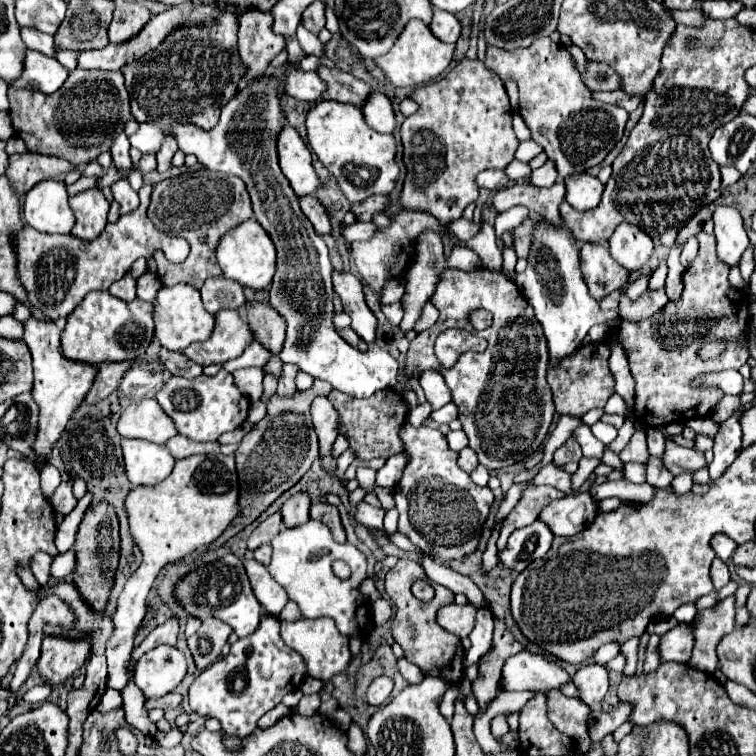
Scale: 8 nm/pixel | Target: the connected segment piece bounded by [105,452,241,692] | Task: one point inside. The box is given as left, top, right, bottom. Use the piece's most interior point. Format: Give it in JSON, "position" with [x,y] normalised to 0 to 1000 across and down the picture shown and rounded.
{"position":[253,673]}

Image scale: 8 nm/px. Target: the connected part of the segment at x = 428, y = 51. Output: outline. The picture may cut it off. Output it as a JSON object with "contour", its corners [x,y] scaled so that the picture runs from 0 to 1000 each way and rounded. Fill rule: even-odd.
{"contour":[[[544,26],[544,29],[536,34],[536,40],[533,40],[533,45],[528,48],[528,53],[522,56],[522,61],[520,61],[512,71],[496,77],[496,82],[499,82],[501,90],[512,98],[512,103],[517,106],[517,111],[520,111],[522,116],[557,114],[557,111],[565,111],[565,108],[575,106],[578,101],[586,98],[586,93],[589,93],[589,90],[597,85],[597,79],[599,79],[599,66],[602,66],[602,61],[578,53],[578,50],[573,48],[573,42],[567,40],[565,32],[560,32],[557,26]]]}

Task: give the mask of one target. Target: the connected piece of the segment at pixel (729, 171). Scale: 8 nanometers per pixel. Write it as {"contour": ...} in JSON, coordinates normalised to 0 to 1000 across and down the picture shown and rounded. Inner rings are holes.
{"contour":[[[956,220],[954,222],[954,243],[956,246],[967,246],[967,243],[972,243],[975,238],[980,235],[980,230],[978,230],[978,225],[970,225],[970,220]]]}

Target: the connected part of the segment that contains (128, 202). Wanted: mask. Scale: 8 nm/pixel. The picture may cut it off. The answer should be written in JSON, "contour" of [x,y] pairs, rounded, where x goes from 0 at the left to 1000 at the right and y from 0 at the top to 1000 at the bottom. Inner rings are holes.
{"contour":[[[168,238],[152,241],[152,243],[147,246],[147,251],[149,251],[152,265],[160,270],[160,283],[168,283],[171,278],[176,278],[176,275],[184,272],[184,259],[181,259],[181,254],[171,246]]]}

